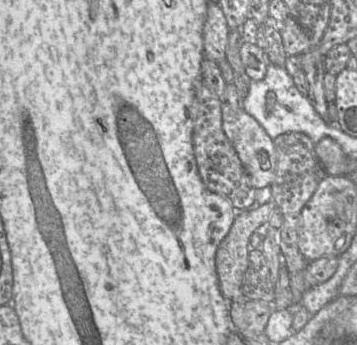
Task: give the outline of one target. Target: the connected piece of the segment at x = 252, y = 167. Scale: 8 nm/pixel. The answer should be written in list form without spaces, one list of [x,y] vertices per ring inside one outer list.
[[[222,103],[222,128],[233,145],[252,186],[260,189],[272,184],[277,170],[277,153],[273,139],[265,129],[243,108],[233,109],[229,103]]]

